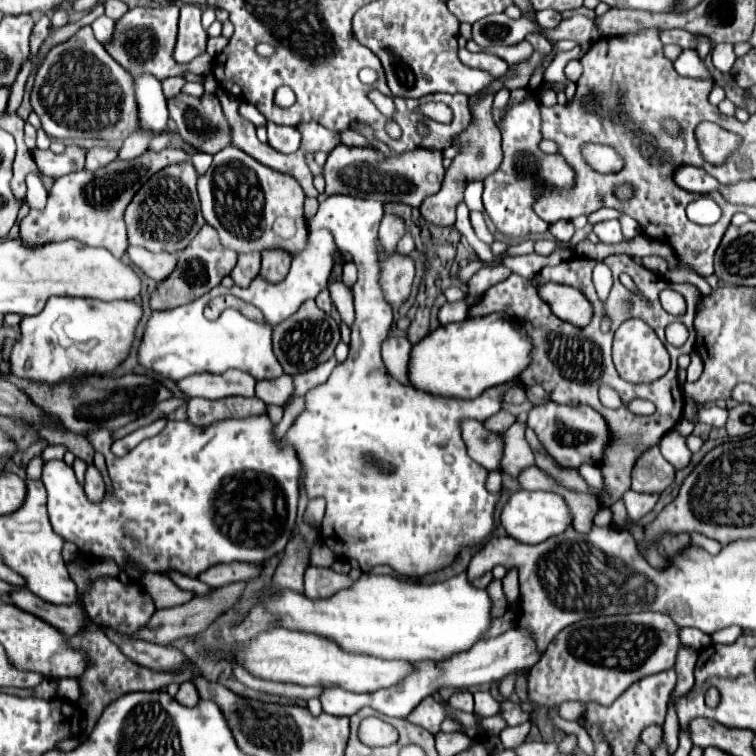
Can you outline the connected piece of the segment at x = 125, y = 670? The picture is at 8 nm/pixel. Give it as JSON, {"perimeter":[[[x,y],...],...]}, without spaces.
{"perimeter":[[[88,626],[88,630],[84,634],[72,636],[68,640],[72,640],[72,644],[80,644],[80,648],[84,648],[84,652],[88,652],[88,660],[92,660],[92,664],[88,664],[88,672],[84,672],[84,676],[78,678],[80,686],[84,690],[84,696],[78,700],[78,706],[84,712],[84,734],[90,734],[90,730],[94,728],[96,720],[100,718],[102,710],[118,696],[122,696],[126,692],[138,692],[138,690],[162,690],[172,682],[182,684],[200,674],[200,670],[192,670],[192,668],[170,670],[170,672],[156,672],[156,670],[144,668],[144,666],[132,662],[130,658],[126,658],[96,626]]]}

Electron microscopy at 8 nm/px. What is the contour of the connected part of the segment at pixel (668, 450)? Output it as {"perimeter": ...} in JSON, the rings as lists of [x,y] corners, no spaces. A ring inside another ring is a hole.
{"perimeter":[[[666,433],[658,445],[664,458],[668,458],[668,462],[670,462],[676,470],[688,466],[692,454],[690,454],[690,450],[688,450],[682,442],[676,442],[676,444],[674,444],[673,438],[670,438],[668,442],[668,433]],[[682,450],[684,450],[684,452],[682,452]]]}

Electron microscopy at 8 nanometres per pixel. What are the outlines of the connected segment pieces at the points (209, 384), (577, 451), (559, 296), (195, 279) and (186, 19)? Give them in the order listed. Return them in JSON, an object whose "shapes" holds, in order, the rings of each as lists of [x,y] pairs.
{"shapes":[[[[228,370],[220,376],[196,374],[178,380],[178,386],[188,398],[200,396],[218,400],[224,396],[256,396],[256,380],[242,370]]],[[[554,402],[534,406],[528,412],[528,426],[536,432],[548,452],[552,452],[560,464],[568,464],[570,468],[578,468],[582,462],[600,464],[606,448],[610,446],[610,428],[606,420],[590,406],[562,406]]],[[[540,284],[538,286],[540,298],[550,304],[552,312],[578,328],[584,328],[592,320],[592,304],[584,296],[582,290],[572,286],[560,286],[560,284]]],[[[206,224],[196,234],[196,238],[190,242],[190,246],[178,254],[176,272],[172,272],[172,276],[168,276],[168,280],[164,280],[158,286],[158,290],[152,294],[150,308],[152,310],[166,310],[166,308],[184,306],[184,304],[200,298],[202,294],[210,292],[214,286],[218,286],[220,280],[224,276],[228,276],[234,266],[236,266],[236,252],[230,250],[230,248],[226,248],[220,242],[218,232],[212,226]]],[[[184,4],[180,10],[180,26],[178,40],[174,46],[174,60],[180,64],[188,64],[196,56],[206,52],[208,34],[200,24],[202,10],[194,4]]]]}

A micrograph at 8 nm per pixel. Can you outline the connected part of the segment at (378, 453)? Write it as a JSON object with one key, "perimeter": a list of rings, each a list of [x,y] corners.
{"perimeter":[[[330,196],[320,204],[316,216],[308,220],[310,232],[328,230],[334,236],[336,246],[348,250],[358,266],[358,282],[352,286],[356,320],[352,326],[348,360],[338,364],[322,386],[316,386],[306,394],[306,408],[284,434],[284,442],[296,448],[302,462],[300,484],[306,486],[308,498],[326,498],[322,536],[338,558],[354,558],[364,572],[376,564],[388,564],[396,568],[396,572],[426,576],[450,566],[462,550],[480,548],[492,538],[494,510],[502,492],[492,494],[486,490],[488,470],[468,456],[460,436],[460,422],[465,419],[484,422],[498,413],[506,390],[516,382],[489,388],[472,400],[460,400],[434,396],[412,386],[404,388],[388,376],[380,358],[380,346],[390,334],[394,316],[392,308],[384,304],[380,286],[376,284],[378,268],[374,246],[382,214],[384,202],[380,200]]]}

